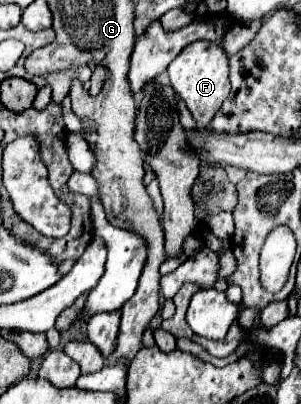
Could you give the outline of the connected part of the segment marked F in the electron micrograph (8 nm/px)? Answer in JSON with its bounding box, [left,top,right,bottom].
[168,41,230,127]

